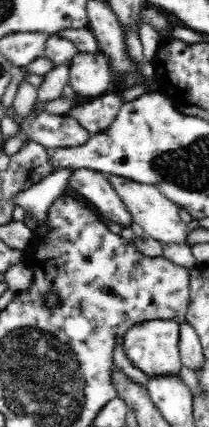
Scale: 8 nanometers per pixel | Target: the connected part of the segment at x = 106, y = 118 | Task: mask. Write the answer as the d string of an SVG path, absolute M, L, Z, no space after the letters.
M110 91L87 103L73 105L69 116L73 116L92 135L105 132L119 115L123 99Z

